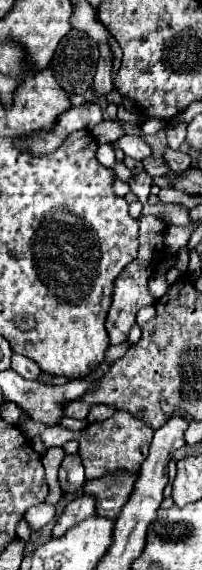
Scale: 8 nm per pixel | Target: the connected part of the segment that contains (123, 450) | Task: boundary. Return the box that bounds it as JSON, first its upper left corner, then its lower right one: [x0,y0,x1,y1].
[18,411,154,479]

